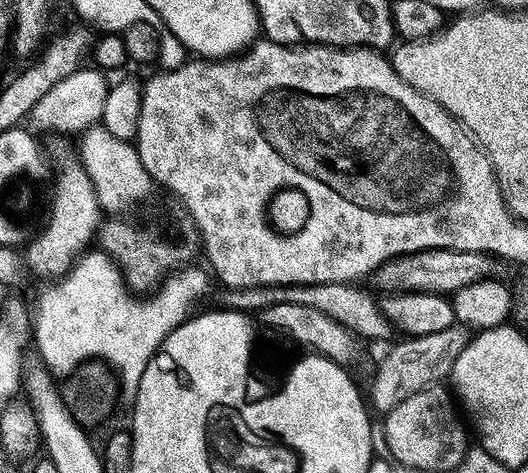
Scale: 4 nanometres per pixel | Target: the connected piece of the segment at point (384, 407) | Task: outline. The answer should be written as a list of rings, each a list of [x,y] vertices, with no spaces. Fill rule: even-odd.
[[[455,323],[443,331],[403,338],[403,343],[392,348],[378,367],[368,392],[371,408],[380,411],[379,414],[388,414],[406,397],[443,382],[451,374],[452,364],[469,343],[471,336],[470,327]]]

